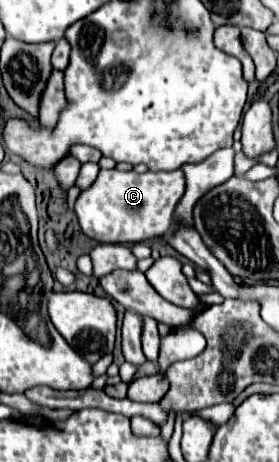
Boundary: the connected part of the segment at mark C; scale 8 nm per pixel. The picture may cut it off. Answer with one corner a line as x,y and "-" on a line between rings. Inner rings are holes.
100,170
96,182
76,200
76,214
86,236
98,242
134,244
156,236
164,236
172,226
172,214
184,194
184,174
174,172
144,172
136,174
120,170

